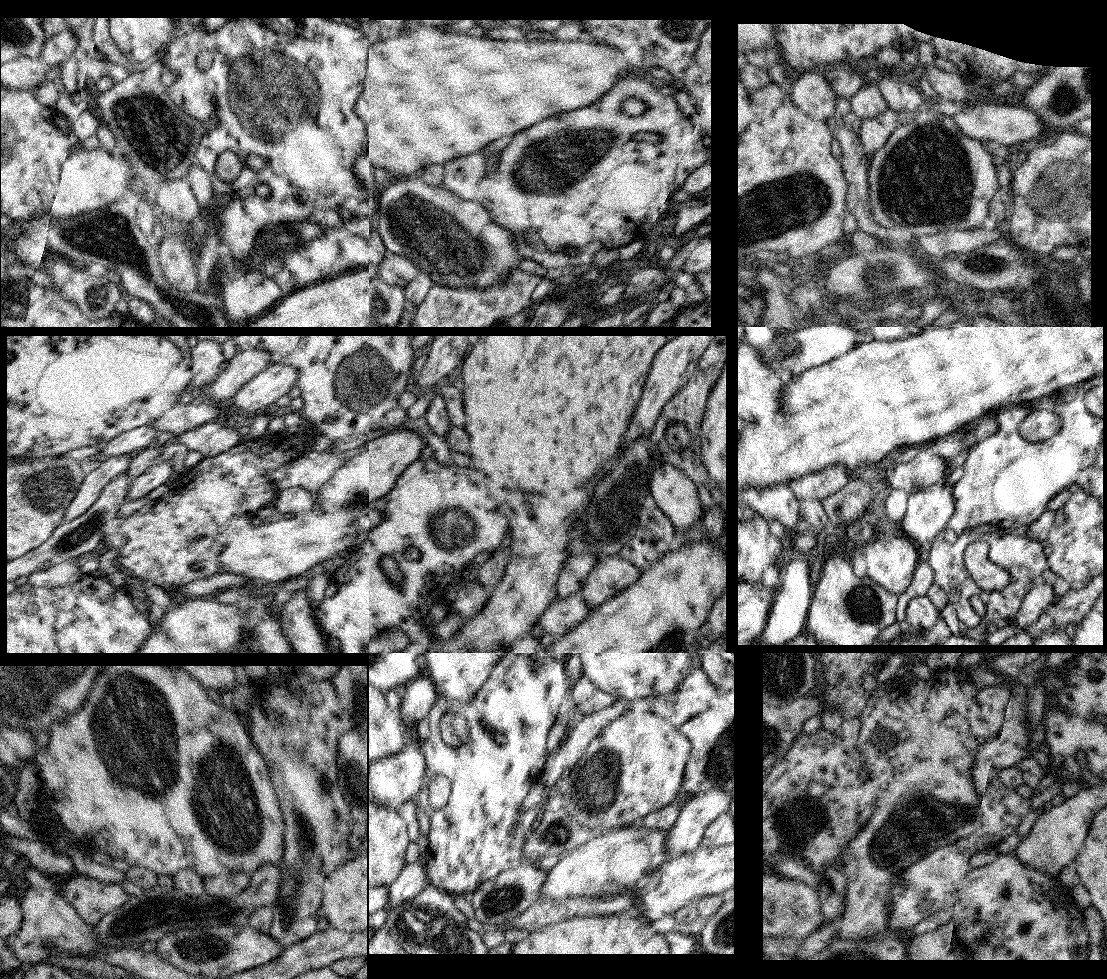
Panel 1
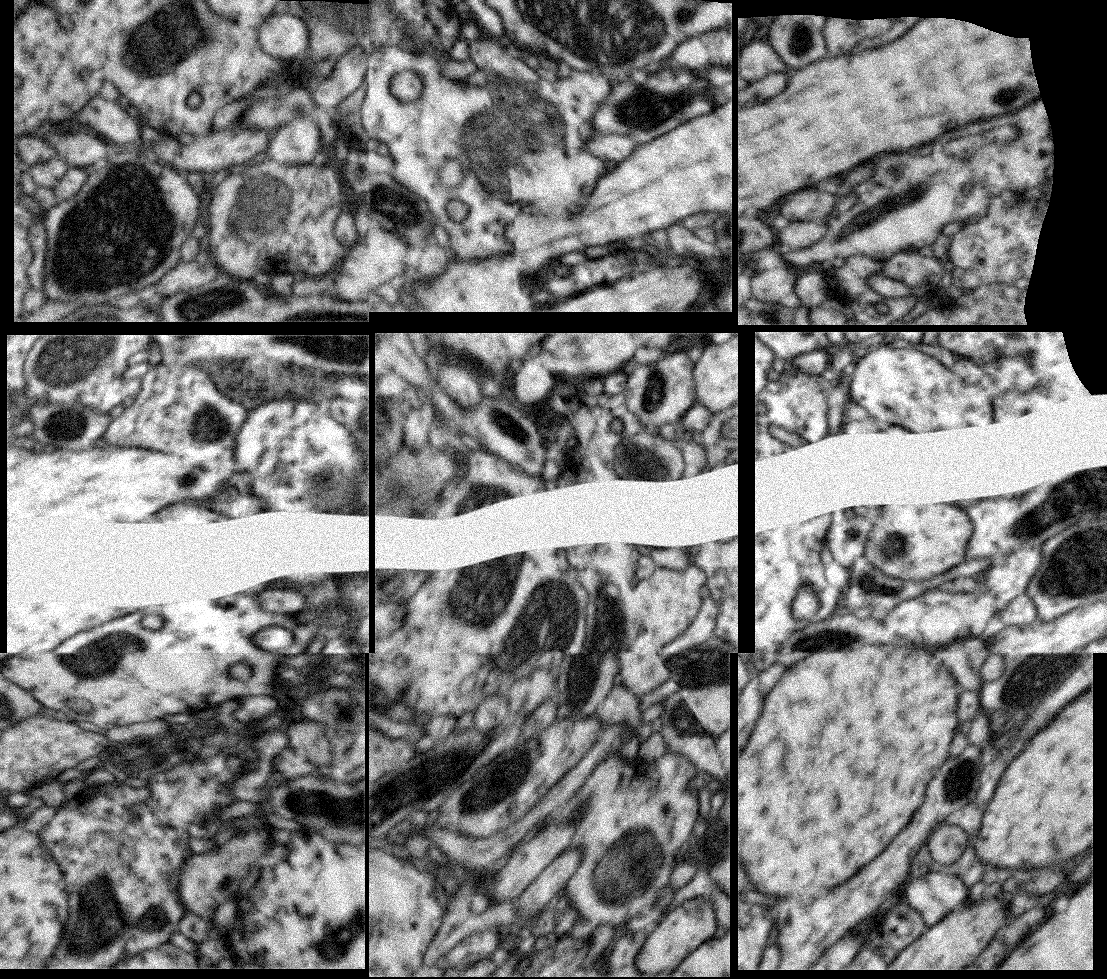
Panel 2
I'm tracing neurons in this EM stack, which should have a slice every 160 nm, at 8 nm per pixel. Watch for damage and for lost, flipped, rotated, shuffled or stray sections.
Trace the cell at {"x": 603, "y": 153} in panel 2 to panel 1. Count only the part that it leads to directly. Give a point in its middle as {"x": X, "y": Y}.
{"x": 752, "y": 387}

